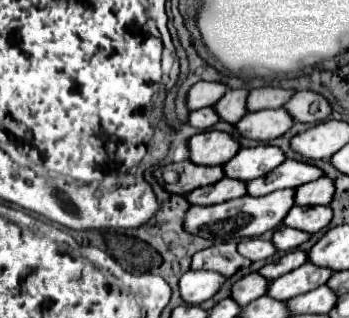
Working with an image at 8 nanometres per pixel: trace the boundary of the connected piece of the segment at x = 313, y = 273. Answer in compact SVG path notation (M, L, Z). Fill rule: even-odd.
M303 264L275 280L271 280L271 286L267 288L267 296L275 300L289 300L291 296L299 296L303 292L315 290L317 286L323 286L331 276L331 270L327 268L315 268L313 264Z

